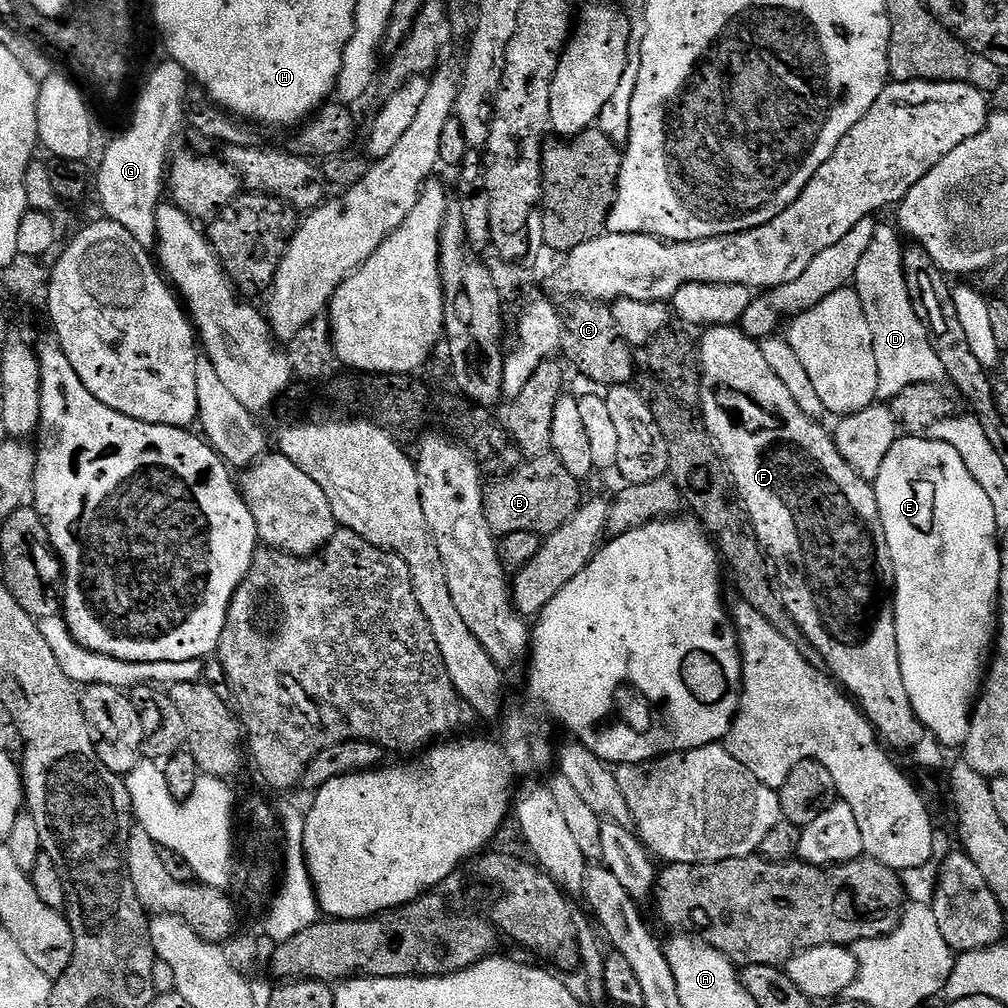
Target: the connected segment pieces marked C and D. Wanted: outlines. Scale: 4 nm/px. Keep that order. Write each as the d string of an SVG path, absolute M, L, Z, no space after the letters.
M583 298L562 316L563 332L560 335L560 352L582 375L596 384L632 384L637 375L632 345L627 344L614 326L614 314L607 303Z
M883 222L879 223L869 249L858 262L853 280L870 324L878 369L876 396L882 402L890 402L898 396L899 391L906 390L909 385L937 383L945 379L942 364L910 304L904 272L904 244L900 240L902 241L901 235L893 225L890 227Z

